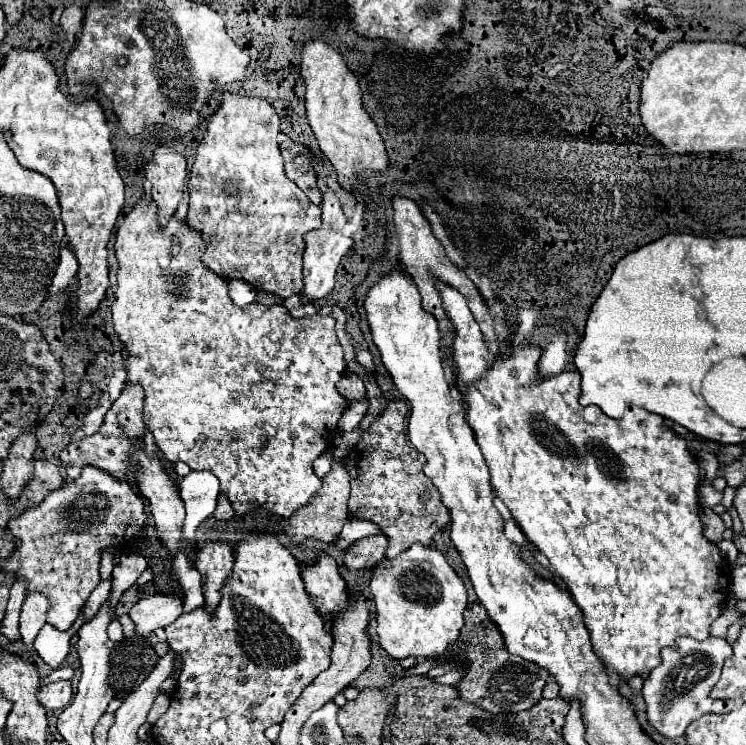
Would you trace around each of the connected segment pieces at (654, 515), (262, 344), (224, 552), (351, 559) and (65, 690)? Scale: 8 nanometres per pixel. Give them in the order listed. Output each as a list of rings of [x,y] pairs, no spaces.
[[[434,279],[434,285],[454,327],[452,363],[458,369],[456,387],[468,407],[468,425],[490,467],[492,487],[510,509],[526,539],[548,559],[556,575],[566,583],[572,599],[584,613],[600,661],[614,677],[630,679],[660,665],[660,651],[672,645],[674,639],[682,635],[696,641],[708,639],[710,625],[720,617],[730,595],[730,563],[722,559],[718,547],[704,537],[698,503],[698,487],[702,483],[700,465],[688,451],[686,437],[666,427],[660,415],[640,407],[628,409],[618,421],[596,405],[582,407],[578,403],[578,371],[540,377],[540,347],[522,343],[510,351],[510,343],[500,343],[500,339],[516,331],[516,323],[502,323],[502,315],[494,309],[506,311],[508,303],[498,297],[486,301],[496,321],[500,347],[500,351],[492,355],[466,297],[440,279]]]
[[[144,195],[134,205],[134,209],[124,217],[124,221],[116,233],[114,249],[116,249],[116,259],[118,259],[120,267],[118,267],[118,287],[116,287],[116,295],[114,295],[116,299],[112,303],[112,321],[114,321],[114,329],[120,337],[120,341],[130,351],[130,357],[128,357],[130,365],[126,367],[128,383],[140,383],[144,387],[144,393],[146,393],[144,423],[152,431],[158,449],[172,463],[182,461],[190,469],[212,471],[220,479],[220,491],[230,499],[230,503],[238,515],[252,511],[258,503],[258,505],[268,507],[272,513],[276,513],[280,517],[292,517],[300,507],[310,503],[310,497],[314,497],[320,491],[322,481],[314,475],[312,461],[330,447],[330,441],[334,439],[334,435],[328,431],[340,431],[338,421],[350,403],[336,389],[336,383],[344,377],[346,359],[344,359],[344,351],[336,339],[334,317],[316,313],[310,317],[296,319],[290,315],[290,311],[284,305],[266,307],[262,303],[254,303],[244,309],[236,307],[232,303],[232,299],[228,297],[226,281],[220,279],[214,271],[210,271],[202,263],[202,255],[206,251],[206,239],[202,237],[202,233],[192,229],[186,221],[180,221],[176,215],[170,219],[170,223],[166,227],[162,227],[158,223],[158,211],[156,211],[154,199],[150,195]]]
[[[208,541],[196,553],[196,569],[202,575],[202,589],[204,589],[204,607],[214,611],[220,601],[220,585],[224,585],[228,573],[232,571],[234,557],[232,547],[226,541]]]
[[[370,535],[356,543],[352,543],[344,555],[344,565],[348,569],[364,569],[364,567],[376,567],[378,561],[384,559],[384,553],[388,549],[388,537],[386,535]]]
[[[56,681],[56,683],[48,683],[48,685],[42,685],[40,689],[40,701],[42,705],[46,705],[48,711],[54,711],[54,709],[62,709],[70,703],[72,699],[72,681]]]

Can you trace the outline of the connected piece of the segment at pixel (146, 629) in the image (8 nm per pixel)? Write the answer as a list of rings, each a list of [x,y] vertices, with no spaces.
[[[154,593],[142,597],[132,609],[130,619],[136,623],[138,635],[150,635],[158,627],[174,623],[182,615],[182,599],[174,593]]]

